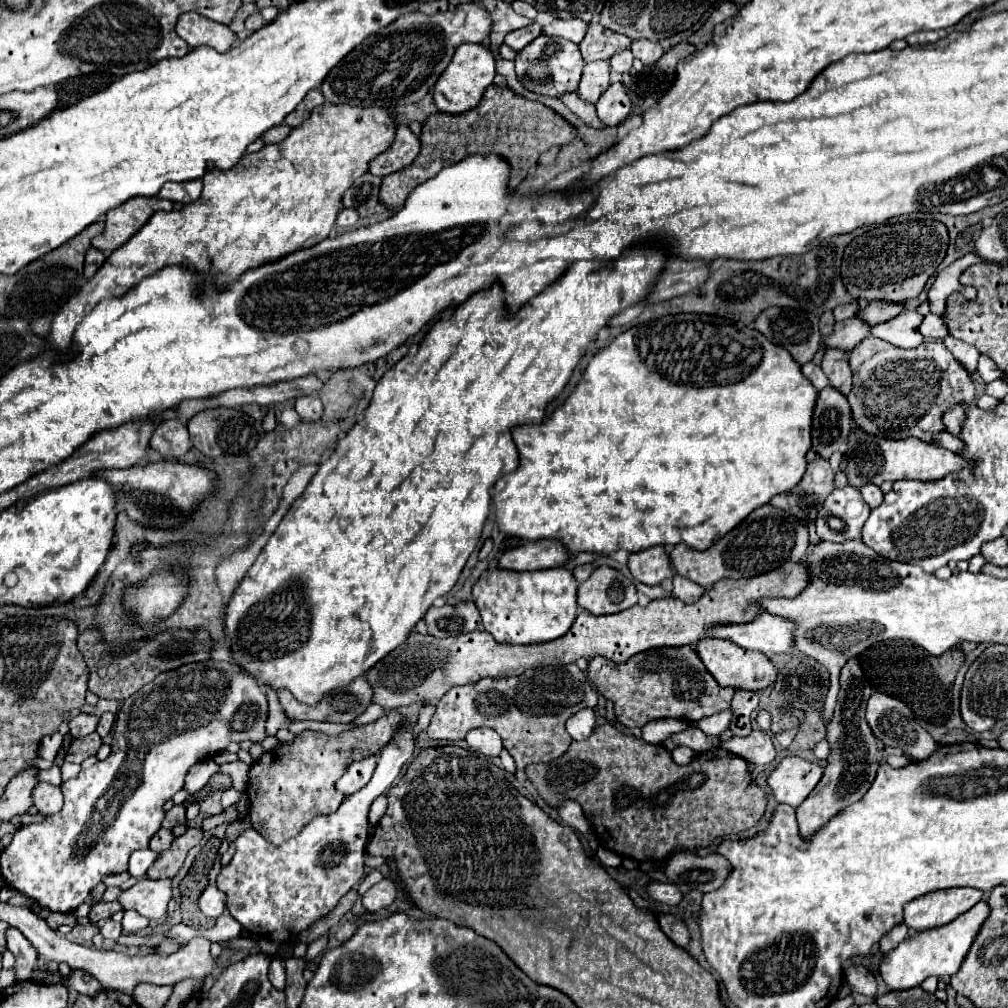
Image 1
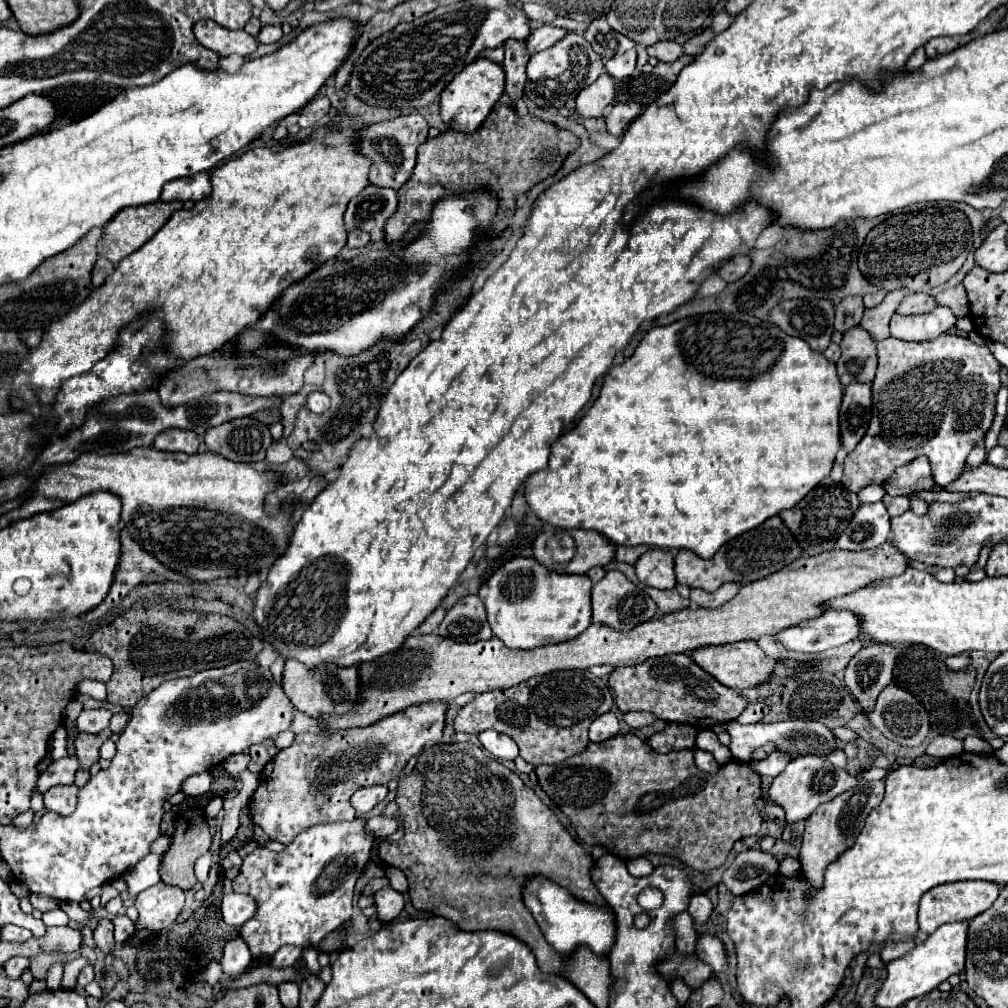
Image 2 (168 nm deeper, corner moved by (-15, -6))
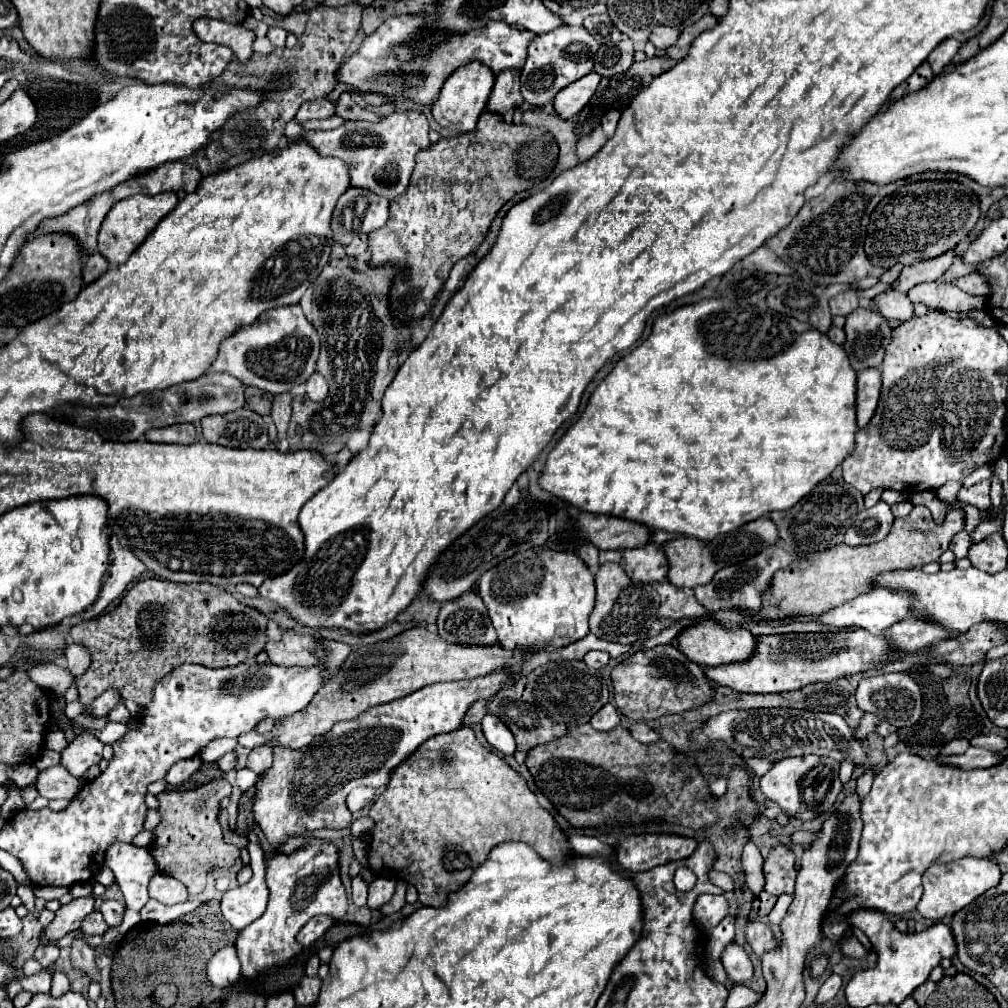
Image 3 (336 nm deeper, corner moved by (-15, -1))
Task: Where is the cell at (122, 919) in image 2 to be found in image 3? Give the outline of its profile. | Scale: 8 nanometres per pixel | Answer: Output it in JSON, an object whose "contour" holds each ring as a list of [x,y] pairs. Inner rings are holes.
{"contour":[[[105,900],[105,902],[101,904],[101,914],[103,914],[107,926],[117,928],[117,926],[123,922],[125,906],[123,906],[121,902],[115,902],[115,900]]]}

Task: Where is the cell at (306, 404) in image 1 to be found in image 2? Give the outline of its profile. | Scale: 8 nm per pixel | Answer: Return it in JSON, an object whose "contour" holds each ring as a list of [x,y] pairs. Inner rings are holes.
{"contour":[[[323,391],[309,393],[307,409],[311,409],[313,413],[323,413],[323,411],[327,411],[327,407],[329,407],[329,399],[327,399],[327,395]]]}

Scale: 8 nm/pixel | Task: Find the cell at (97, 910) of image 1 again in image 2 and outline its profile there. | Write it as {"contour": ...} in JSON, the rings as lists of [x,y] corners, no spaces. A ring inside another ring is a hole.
{"contour":[[[101,919],[101,921],[99,921],[99,925],[97,925],[95,931],[93,931],[93,937],[95,937],[97,947],[99,947],[105,955],[109,955],[109,953],[113,951],[115,939],[113,939],[113,931],[111,931],[111,921],[109,921],[109,919]]]}

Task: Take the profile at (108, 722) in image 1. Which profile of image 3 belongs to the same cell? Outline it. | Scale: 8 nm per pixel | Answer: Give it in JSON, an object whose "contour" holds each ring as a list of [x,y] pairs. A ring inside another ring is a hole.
{"contour":[[[119,702],[111,712],[109,712],[109,722],[121,722],[121,724],[129,724],[131,722],[131,714],[129,710],[123,706],[123,702]]]}

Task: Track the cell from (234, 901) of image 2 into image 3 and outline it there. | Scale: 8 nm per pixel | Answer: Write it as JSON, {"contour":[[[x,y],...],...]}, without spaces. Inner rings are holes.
{"contour":[[[249,842],[247,849],[253,878],[243,886],[227,890],[221,898],[221,912],[235,930],[243,930],[247,924],[257,920],[265,912],[267,900],[269,900],[269,890],[263,880],[265,876],[264,853],[260,845],[254,842]]]}

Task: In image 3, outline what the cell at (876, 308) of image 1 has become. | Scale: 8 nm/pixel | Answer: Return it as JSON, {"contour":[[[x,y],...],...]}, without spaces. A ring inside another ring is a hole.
{"contour":[[[929,282],[929,284],[919,284],[913,286],[907,292],[909,300],[915,304],[925,304],[931,310],[941,310],[941,312],[967,312],[971,308],[985,308],[985,298],[969,296],[955,288],[949,282]]]}

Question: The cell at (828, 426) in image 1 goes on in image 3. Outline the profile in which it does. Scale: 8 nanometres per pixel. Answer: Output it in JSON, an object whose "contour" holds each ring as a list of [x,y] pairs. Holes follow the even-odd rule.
{"contour":[[[867,368],[857,374],[857,428],[867,426],[871,420],[881,390],[881,372]]]}

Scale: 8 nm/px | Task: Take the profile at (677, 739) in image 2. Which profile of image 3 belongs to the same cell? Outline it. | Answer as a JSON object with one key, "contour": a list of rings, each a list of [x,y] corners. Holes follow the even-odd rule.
{"contour":[[[637,722],[637,724],[633,724],[631,728],[629,728],[629,732],[631,732],[631,736],[635,738],[635,740],[639,740],[639,742],[643,742],[643,744],[651,744],[651,742],[657,742],[659,740],[659,734],[655,732],[655,730],[651,730],[647,724],[643,724],[643,722]]]}

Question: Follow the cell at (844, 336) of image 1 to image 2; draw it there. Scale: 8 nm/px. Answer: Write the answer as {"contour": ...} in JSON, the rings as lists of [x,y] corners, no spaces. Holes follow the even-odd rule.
{"contour":[[[895,289],[895,291],[887,293],[879,305],[865,309],[865,315],[861,319],[861,327],[865,331],[869,331],[875,341],[883,341],[889,337],[891,315],[895,313],[897,305],[903,301],[905,295],[907,295],[907,289]]]}

